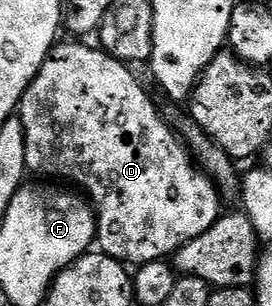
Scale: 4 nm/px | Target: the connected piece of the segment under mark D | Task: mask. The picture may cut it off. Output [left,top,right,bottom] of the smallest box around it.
[20,40,220,264]

